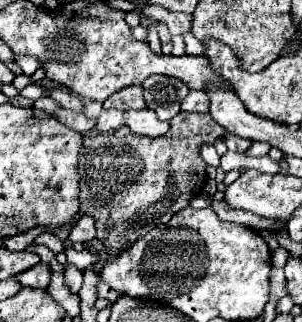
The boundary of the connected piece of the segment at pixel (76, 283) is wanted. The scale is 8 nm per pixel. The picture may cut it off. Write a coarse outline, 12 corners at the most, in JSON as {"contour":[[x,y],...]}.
{"contour":[[64,265],[66,283],[72,293],[78,293],[82,285],[82,271],[74,265]]}

